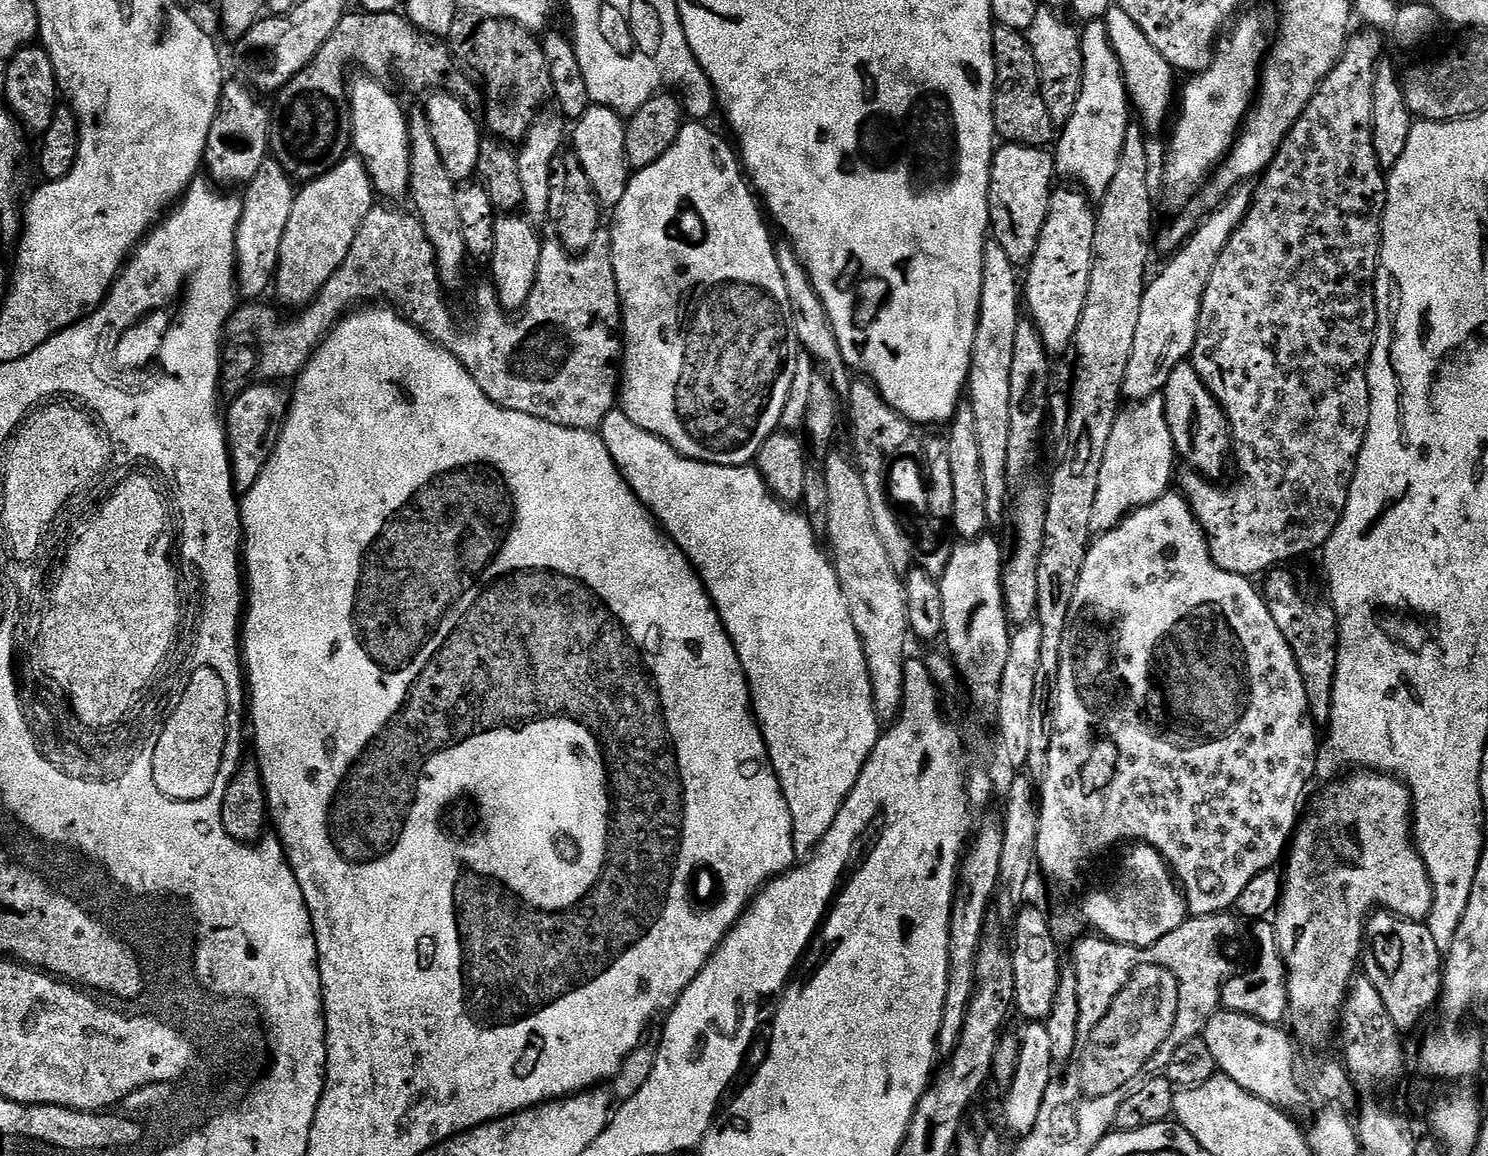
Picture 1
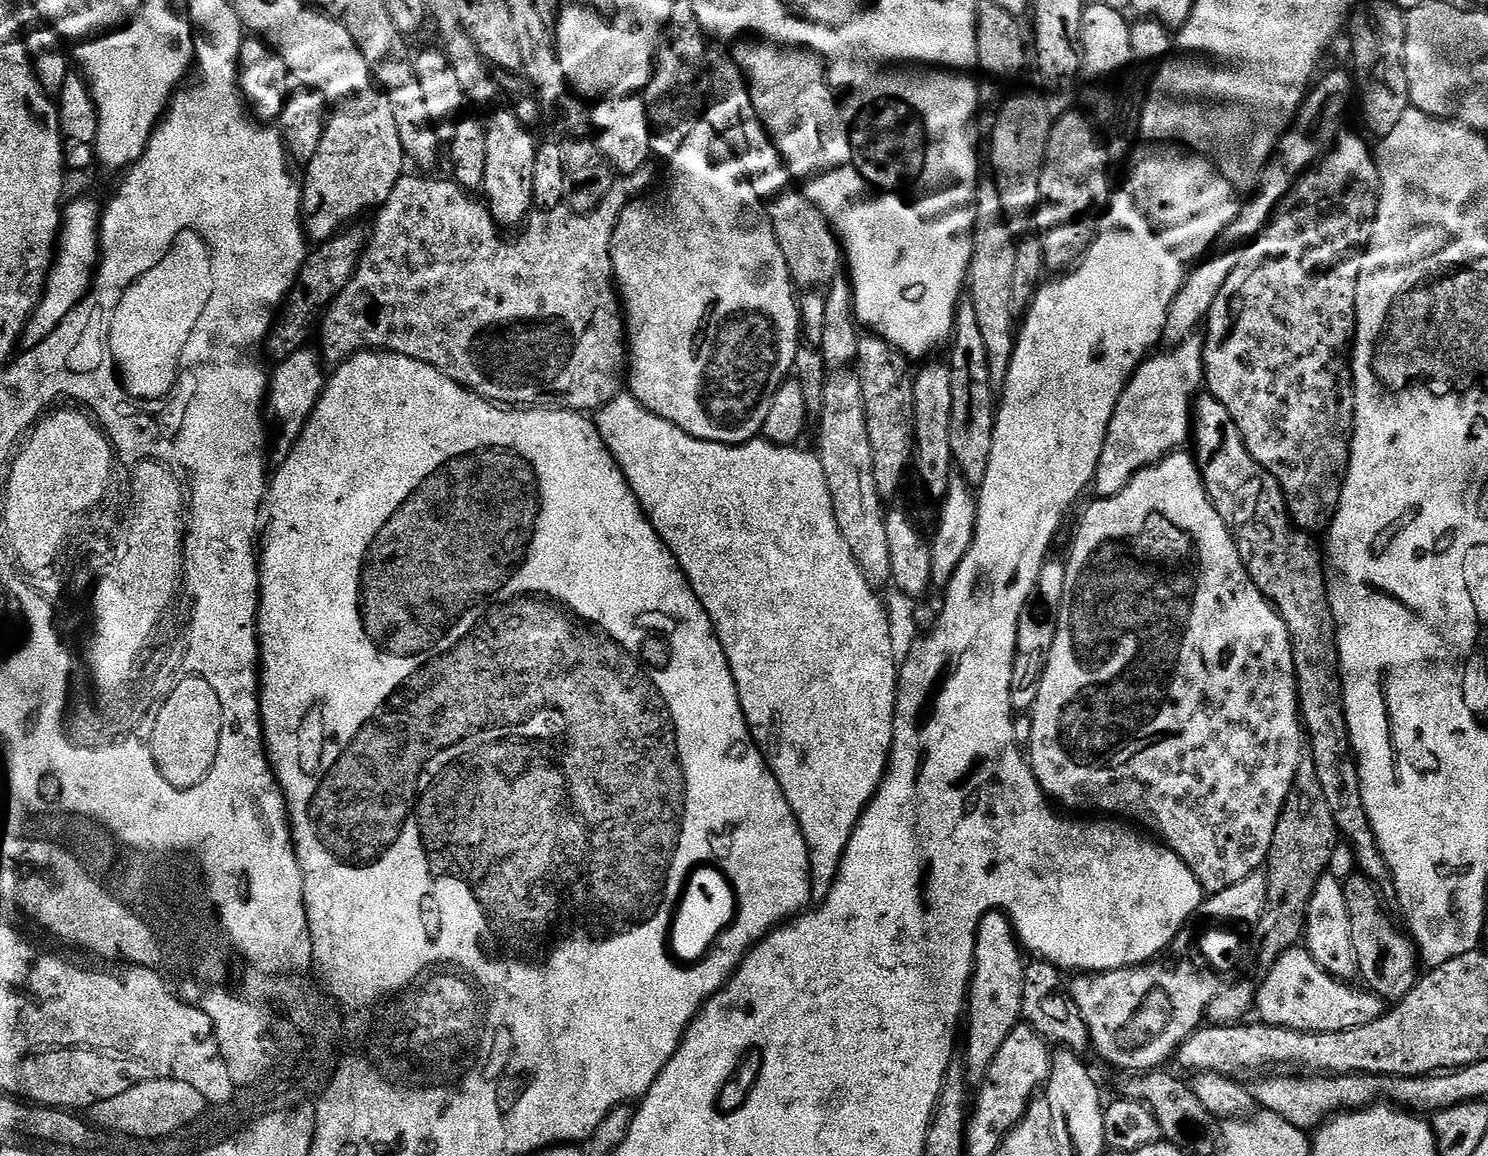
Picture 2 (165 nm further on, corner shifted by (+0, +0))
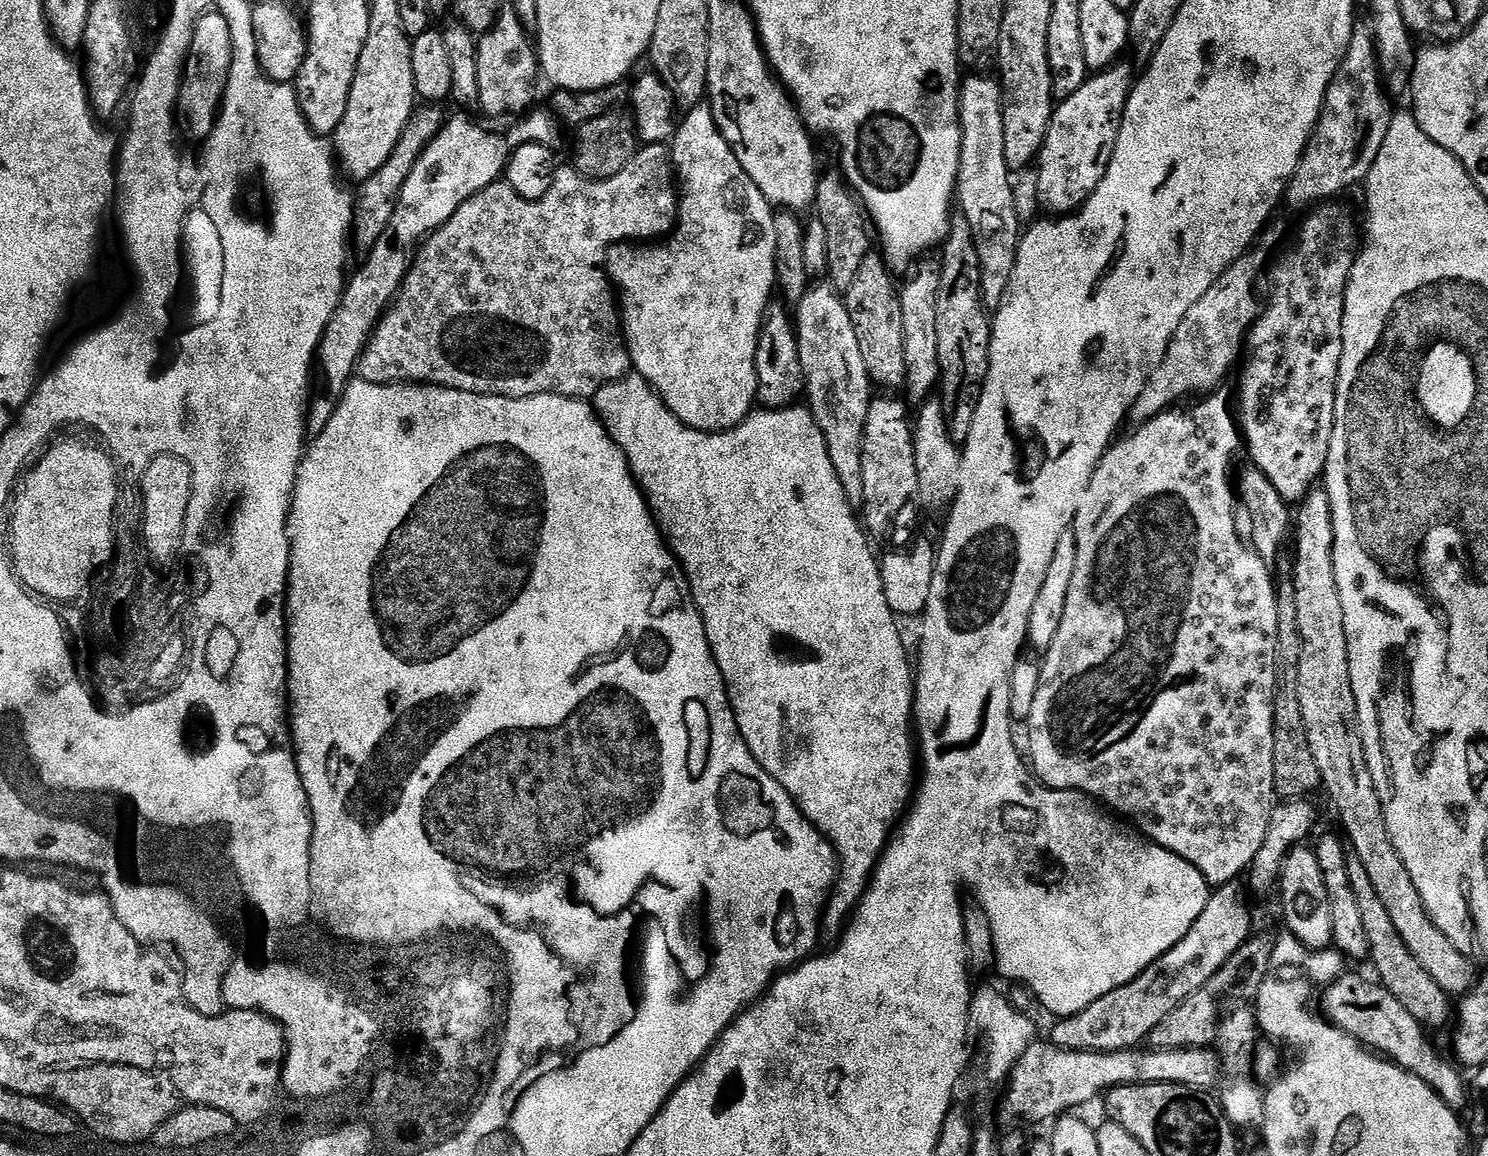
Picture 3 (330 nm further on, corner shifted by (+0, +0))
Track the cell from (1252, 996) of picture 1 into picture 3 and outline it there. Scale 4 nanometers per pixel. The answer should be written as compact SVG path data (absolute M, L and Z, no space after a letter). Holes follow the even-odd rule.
M1345 974L1327 985L1323 992L1323 1015L1332 1027L1350 1034L1373 1053L1385 1052L1390 1059L1396 1060L1398 1067L1405 1068L1412 1076L1417 1076L1425 1084L1425 1089L1437 1092L1445 1109L1467 1109L1470 1103L1470 1088L1466 1083L1466 1076L1464 1080L1465 1073L1451 1059L1448 1061L1446 1057L1436 1053L1435 1046L1424 1037L1424 1025L1419 1024L1414 1014L1408 1013L1402 1007L1402 1002L1398 1002L1398 998L1390 994L1390 990L1383 988L1375 979L1367 980L1364 976Z

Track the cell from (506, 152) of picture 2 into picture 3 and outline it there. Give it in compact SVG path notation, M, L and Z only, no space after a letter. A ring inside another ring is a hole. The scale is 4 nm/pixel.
M511 6L501 7L494 26L479 37L477 66L479 111L484 111L488 116L516 118L533 107L532 95L536 92L536 76L538 80L538 48L530 35L530 29L520 21Z

